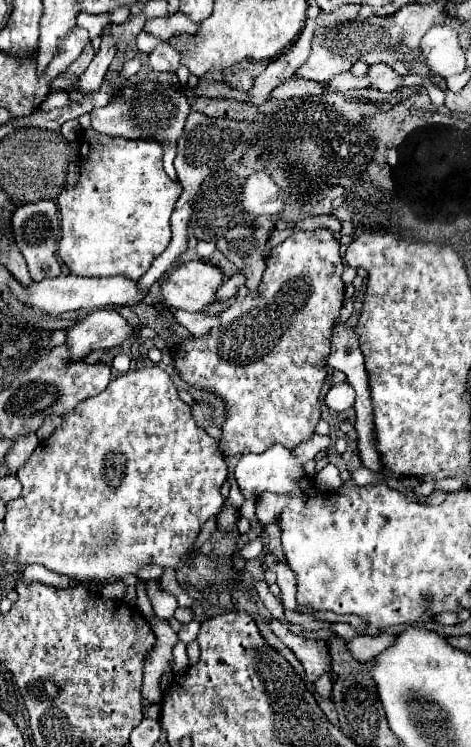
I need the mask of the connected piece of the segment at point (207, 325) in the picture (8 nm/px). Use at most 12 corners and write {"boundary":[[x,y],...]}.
{"boundary":[[177,310],[175,318],[193,336],[219,326],[219,314]]}

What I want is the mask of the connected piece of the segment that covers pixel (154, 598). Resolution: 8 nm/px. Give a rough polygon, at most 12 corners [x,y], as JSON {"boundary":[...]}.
{"boundary":[[155,580],[147,582],[147,596],[159,618],[177,610],[175,596],[163,592]]}

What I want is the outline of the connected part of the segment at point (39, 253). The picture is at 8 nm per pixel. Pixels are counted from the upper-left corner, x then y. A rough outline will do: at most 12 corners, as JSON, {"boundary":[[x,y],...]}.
{"boundary":[[53,200],[19,206],[11,228],[35,282],[61,274]]}

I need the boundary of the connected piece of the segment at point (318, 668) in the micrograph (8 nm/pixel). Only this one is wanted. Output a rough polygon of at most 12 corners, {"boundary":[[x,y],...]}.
{"boundary":[[285,622],[269,626],[301,660],[309,682],[329,672],[325,640],[297,636]]}

